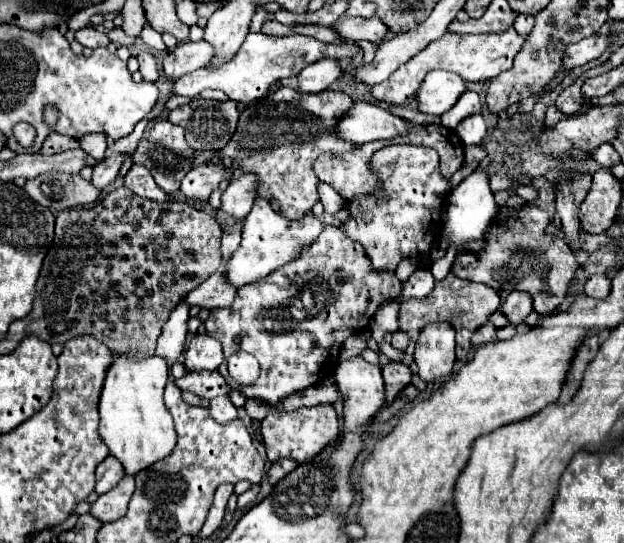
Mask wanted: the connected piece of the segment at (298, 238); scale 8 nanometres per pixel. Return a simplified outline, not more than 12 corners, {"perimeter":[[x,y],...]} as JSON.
{"perimeter":[[257,198],[225,264],[235,288],[297,258],[319,236],[313,214],[287,220]]}

